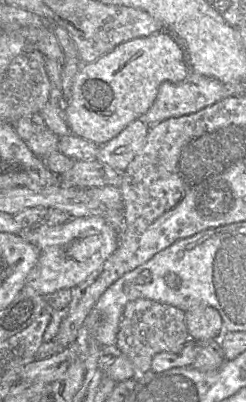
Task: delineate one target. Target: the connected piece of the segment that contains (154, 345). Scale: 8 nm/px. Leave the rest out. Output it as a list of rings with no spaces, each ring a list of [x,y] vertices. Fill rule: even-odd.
[[[139,298],[129,301],[123,309],[114,351],[126,356],[138,374],[144,374],[150,371],[152,359],[157,353],[178,353],[189,339],[184,311],[172,305]]]

